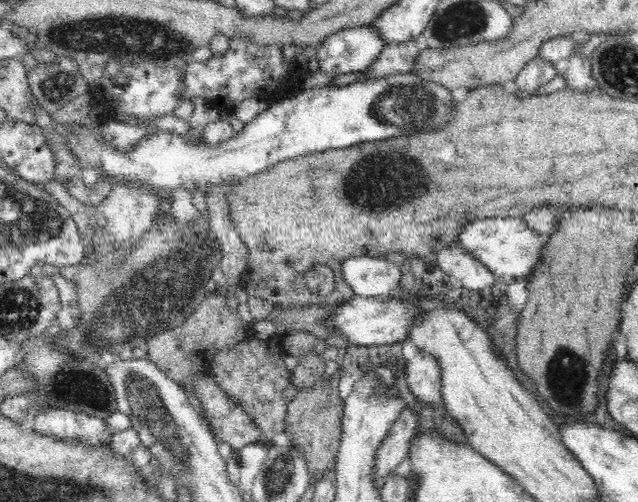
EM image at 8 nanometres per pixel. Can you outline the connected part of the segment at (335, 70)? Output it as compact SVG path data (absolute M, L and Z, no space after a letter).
M370 24L343 29L324 39L317 48L318 70L331 77L362 72L385 46L376 27Z

